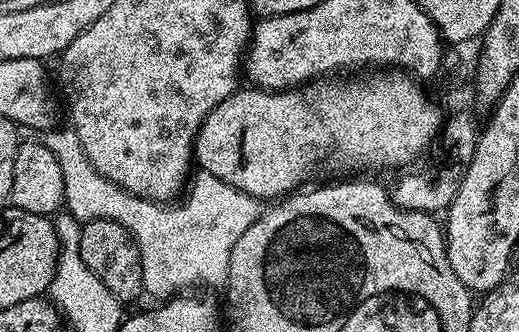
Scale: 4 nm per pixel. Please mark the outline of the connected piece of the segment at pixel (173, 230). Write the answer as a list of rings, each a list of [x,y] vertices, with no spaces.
[[[45,137],[43,139],[44,146],[50,148],[50,152],[54,152],[54,160],[58,160],[58,168],[62,168],[64,206],[67,213],[81,224],[89,222],[92,218],[114,220],[114,224],[122,224],[122,228],[126,228],[126,232],[130,232],[142,260],[142,280],[144,281],[144,294],[147,297],[156,298],[152,300],[167,300],[181,292],[191,291],[188,290],[191,286],[216,286],[219,282],[221,285],[227,279],[230,252],[234,248],[238,236],[242,236],[242,232],[246,232],[246,228],[250,228],[250,224],[254,224],[260,219],[261,199],[218,180],[218,176],[210,176],[210,172],[200,170],[191,175],[186,186],[186,193],[183,195],[184,202],[180,202],[181,200],[151,202],[149,198],[139,198],[128,194],[110,180],[103,178],[86,160],[82,146],[78,144],[76,137],[67,137]]]

